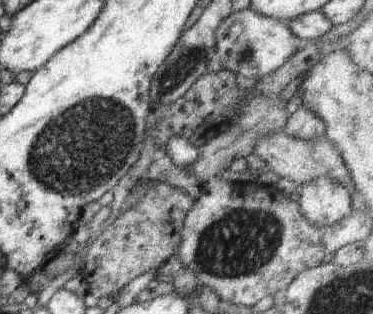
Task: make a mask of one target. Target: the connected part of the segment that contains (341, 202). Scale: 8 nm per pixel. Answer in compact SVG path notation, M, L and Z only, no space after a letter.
M318 177L301 185L300 206L308 223L319 228L334 225L353 212L352 192L330 177Z

